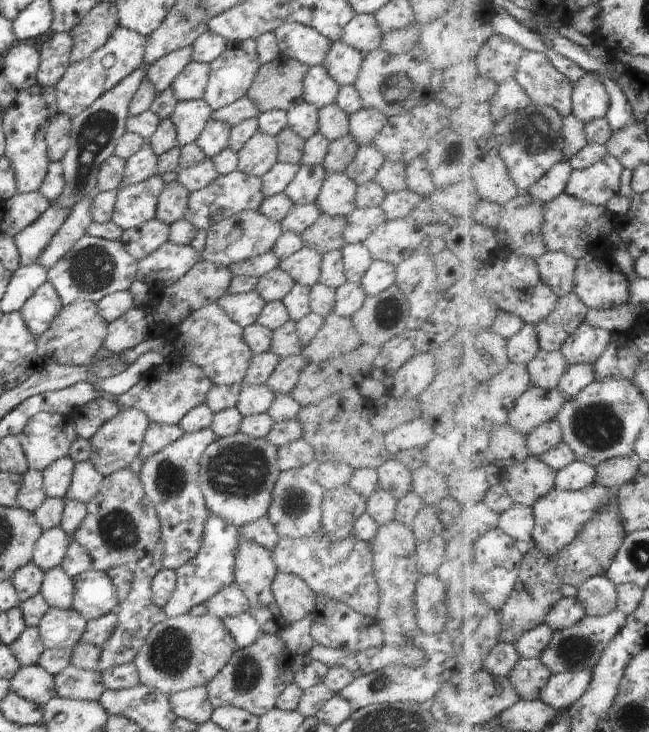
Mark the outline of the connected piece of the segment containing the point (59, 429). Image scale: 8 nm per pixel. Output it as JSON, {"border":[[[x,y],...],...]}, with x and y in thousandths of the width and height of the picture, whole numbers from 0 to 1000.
{"border":[[[68,561],[52,566],[37,583],[37,587],[25,594],[34,615],[37,615],[43,639],[55,643],[66,643],[69,639],[74,639],[74,635],[86,631],[86,628],[102,624],[108,608],[117,601],[117,597],[112,570]]]}

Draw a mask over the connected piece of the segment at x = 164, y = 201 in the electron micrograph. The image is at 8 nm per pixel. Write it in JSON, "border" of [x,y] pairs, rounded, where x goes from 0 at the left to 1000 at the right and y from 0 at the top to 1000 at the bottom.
{"border":[[[273,246],[265,247],[262,251],[254,251],[253,260],[250,260],[243,269],[242,298],[257,307],[284,299],[293,264]]]}

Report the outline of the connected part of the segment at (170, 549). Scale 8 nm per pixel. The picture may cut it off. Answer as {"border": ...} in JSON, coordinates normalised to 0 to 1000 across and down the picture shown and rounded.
{"border":[[[325,585],[297,592],[284,592],[268,607],[250,612],[243,620],[231,623],[216,639],[213,653],[231,686],[247,706],[247,735],[253,746],[250,777],[271,779],[293,768],[305,757],[314,738],[314,716],[324,698],[314,676],[305,664],[307,631],[314,616],[334,596]]]}

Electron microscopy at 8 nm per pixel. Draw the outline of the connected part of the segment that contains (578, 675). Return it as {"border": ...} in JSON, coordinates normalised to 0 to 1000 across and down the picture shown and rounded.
{"border":[[[912,915],[852,919],[835,956],[860,969],[880,966],[906,945],[914,926]]]}

